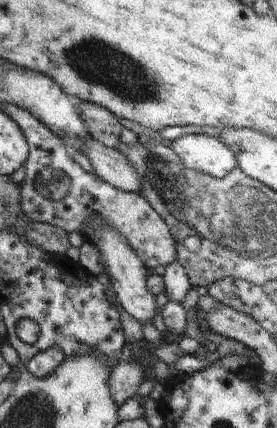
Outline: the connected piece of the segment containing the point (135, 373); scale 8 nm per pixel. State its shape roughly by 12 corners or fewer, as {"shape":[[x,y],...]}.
{"shape":[[118,361],[110,393],[121,406],[137,395],[145,378],[141,363]]}

